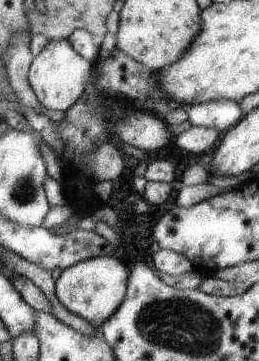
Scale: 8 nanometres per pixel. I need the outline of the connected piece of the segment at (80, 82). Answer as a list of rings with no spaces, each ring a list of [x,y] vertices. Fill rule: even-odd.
[[[67,38],[51,40],[38,53],[28,69],[28,81],[35,92],[39,104],[54,111],[67,112],[81,96],[91,77],[93,63],[88,58],[81,57],[80,53],[73,49],[72,42]]]

